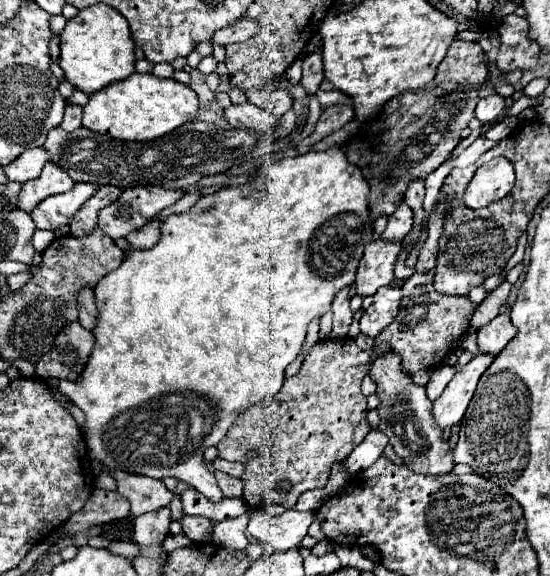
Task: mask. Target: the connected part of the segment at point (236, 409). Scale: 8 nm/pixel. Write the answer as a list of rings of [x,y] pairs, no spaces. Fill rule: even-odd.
[[[330,148],[326,152],[310,150],[294,158],[268,160],[262,164],[260,174],[254,182],[244,186],[226,186],[220,192],[202,196],[188,212],[168,216],[160,228],[160,240],[152,248],[132,250],[124,258],[120,268],[116,268],[96,284],[94,296],[98,308],[98,322],[92,330],[96,336],[94,350],[76,382],[59,380],[60,390],[86,416],[86,442],[90,458],[102,462],[110,470],[142,474],[156,480],[172,476],[190,484],[200,494],[208,496],[208,500],[220,502],[224,496],[216,484],[214,474],[204,464],[204,450],[208,446],[216,446],[226,436],[230,424],[244,410],[266,398],[274,398],[280,392],[284,382],[284,370],[298,356],[306,338],[308,324],[330,310],[332,298],[340,288],[354,284],[356,268],[364,254],[364,248],[374,240],[372,232],[374,226],[368,216],[368,182],[364,180],[360,168],[344,160],[344,152],[340,152],[340,148]]]

